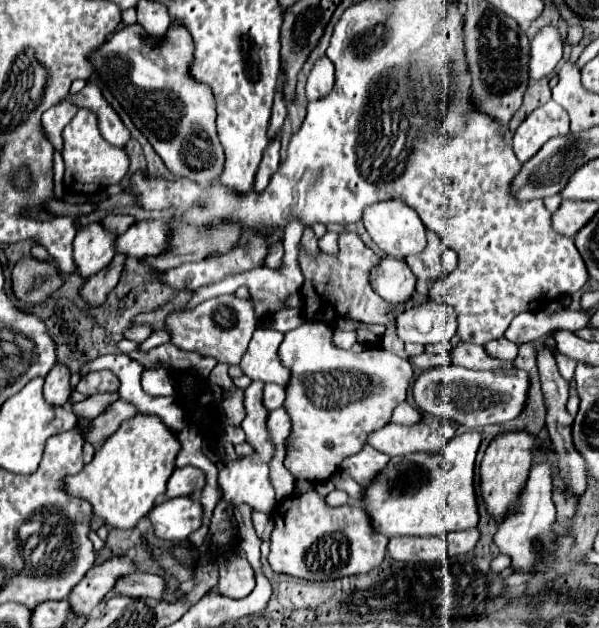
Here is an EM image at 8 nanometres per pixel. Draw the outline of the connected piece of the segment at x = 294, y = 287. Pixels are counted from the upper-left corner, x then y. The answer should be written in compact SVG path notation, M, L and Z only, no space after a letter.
M291 225L291 229L287 229L287 237L283 239L285 255L283 255L283 265L279 269L269 269L269 267L253 269L251 273L239 273L235 277L225 277L223 281L219 281L215 285L205 285L203 289L199 289L199 293L193 293L193 299L189 301L187 307L195 307L197 303L201 303L205 299L211 299L211 297L231 295L233 291L237 291L239 287L245 285L249 289L249 295L251 295L251 301L253 301L257 319L265 319L265 317L275 315L281 309L287 309L289 295L299 293L301 291L301 285L305 281L303 271L301 271L301 265L299 265L299 239L301 239L301 235L303 235L303 229L299 229L299 225Z

